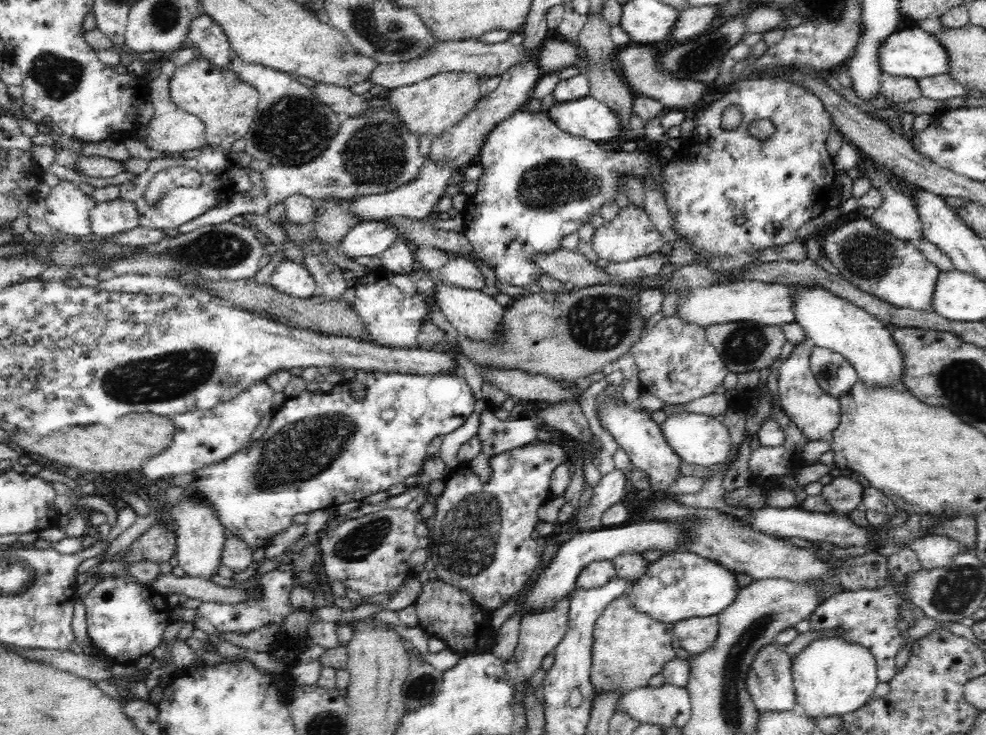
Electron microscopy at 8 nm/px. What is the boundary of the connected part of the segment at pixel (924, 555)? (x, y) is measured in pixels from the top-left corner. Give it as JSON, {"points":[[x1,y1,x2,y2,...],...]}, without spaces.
{"points":[[926,535,924,538,912,540,910,544,904,544,904,547,917,552,918,561,925,570,949,566,963,551,962,545,956,540,941,535]]}

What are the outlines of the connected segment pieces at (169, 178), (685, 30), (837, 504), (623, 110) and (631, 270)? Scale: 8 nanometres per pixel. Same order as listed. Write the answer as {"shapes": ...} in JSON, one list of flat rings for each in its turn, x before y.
{"shapes":[[[174,166,156,172,151,179,148,189,144,192,144,199,148,205,156,205,170,190,178,187,198,187,201,174,190,167]],[[703,5,692,6,688,10,684,9,678,15,676,28,674,28,672,34,668,36,668,44,674,46,674,42,683,43,687,42,687,39,697,37,698,34,705,33,706,30,712,27,712,20,716,20,716,10,720,6,715,5]],[[833,475,832,481,823,486,820,495,826,499,832,511,848,514,862,505,864,486,854,476]],[[589,13,587,20,584,23,583,28,578,34,577,44,584,52,586,68,585,75,589,79,589,97,603,102,604,105,608,106,620,122,620,127,624,127,627,130,626,139,633,140,634,137,630,131,630,118,633,114,633,100,636,94,633,90,627,86,625,80,621,77,619,70,617,70,617,64,615,63,615,54,617,48,611,39,611,24,604,19,602,13]],[[654,252,654,254,648,254,648,256,642,256,628,262,609,262,603,268,603,271,609,276,613,276,613,278,630,280,656,275,665,262,664,254]]]}

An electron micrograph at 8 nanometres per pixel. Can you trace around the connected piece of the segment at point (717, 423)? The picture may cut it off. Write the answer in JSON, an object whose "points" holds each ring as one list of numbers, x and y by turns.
{"points":[[673,413,660,424,659,430,662,432,667,446,675,456,678,456,679,460,686,464,703,467,714,466,716,463,722,464,722,462,728,461,734,447,729,428,721,421,721,418,707,414]]}

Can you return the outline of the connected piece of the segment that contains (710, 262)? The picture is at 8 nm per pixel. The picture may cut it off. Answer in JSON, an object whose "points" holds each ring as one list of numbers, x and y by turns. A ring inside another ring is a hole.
{"points":[[786,78,740,80,709,105,694,110,693,119,696,125,693,137,675,144,679,147,681,159,667,160,663,165,665,192,669,192,668,201,676,213,676,227,692,238,696,251,702,257,708,257,700,264,725,276,736,270,746,270,760,264,756,257,758,252,798,240,798,230,827,210,837,178,833,156,826,149,826,138,834,125,821,97,811,88],[732,104,740,106,742,123,734,130,724,130,722,114],[762,119,776,126,773,135,766,140,757,139,748,132,754,120],[740,214,746,217,743,224,734,221]]}

